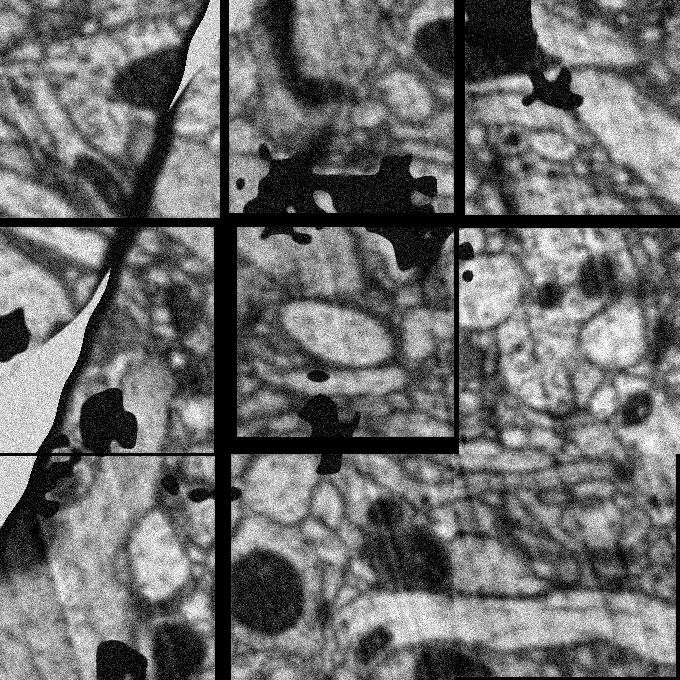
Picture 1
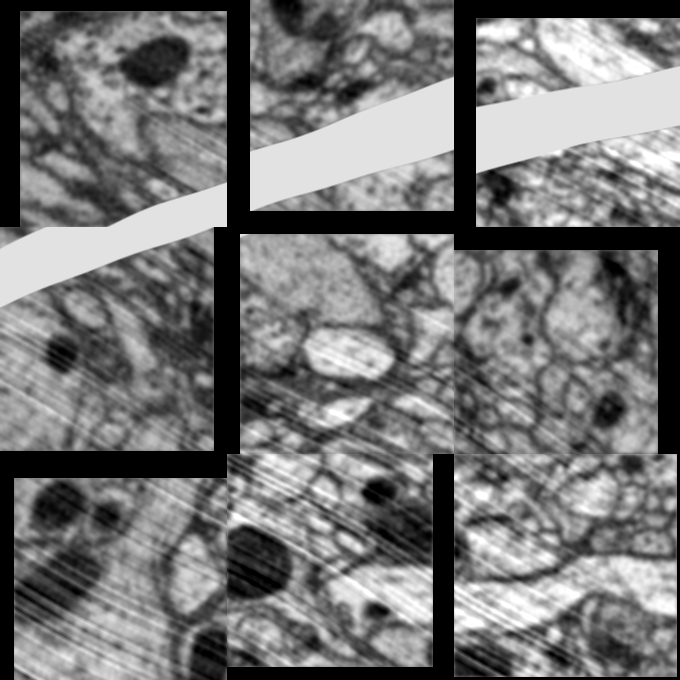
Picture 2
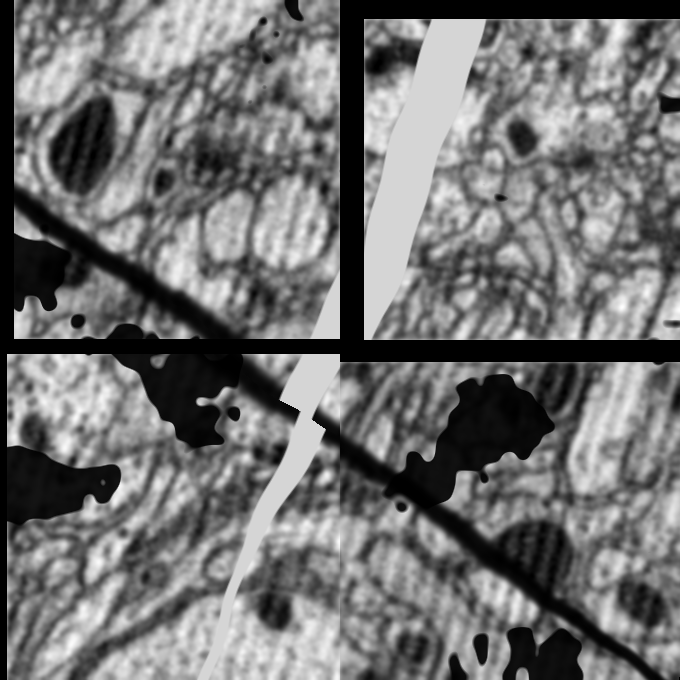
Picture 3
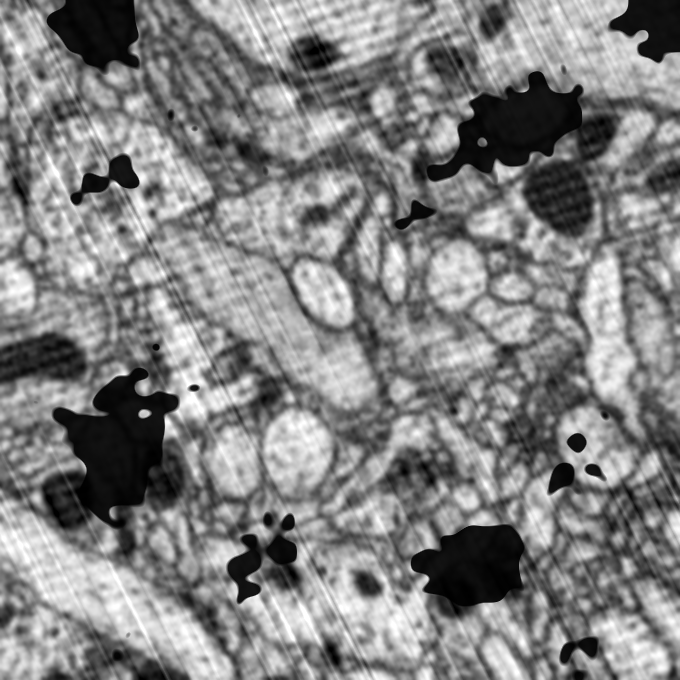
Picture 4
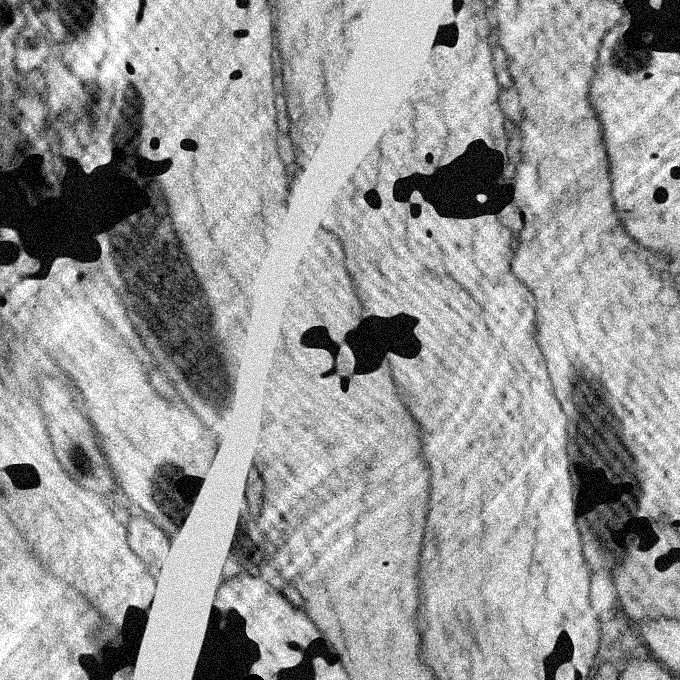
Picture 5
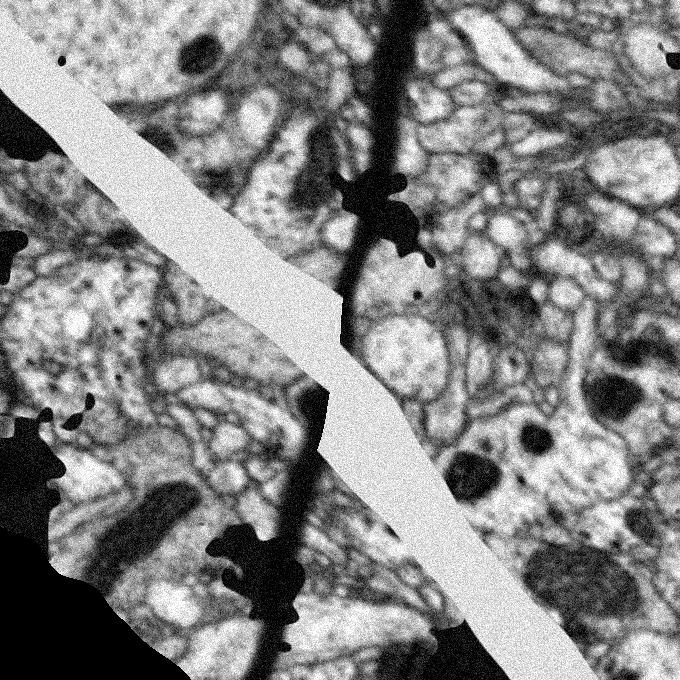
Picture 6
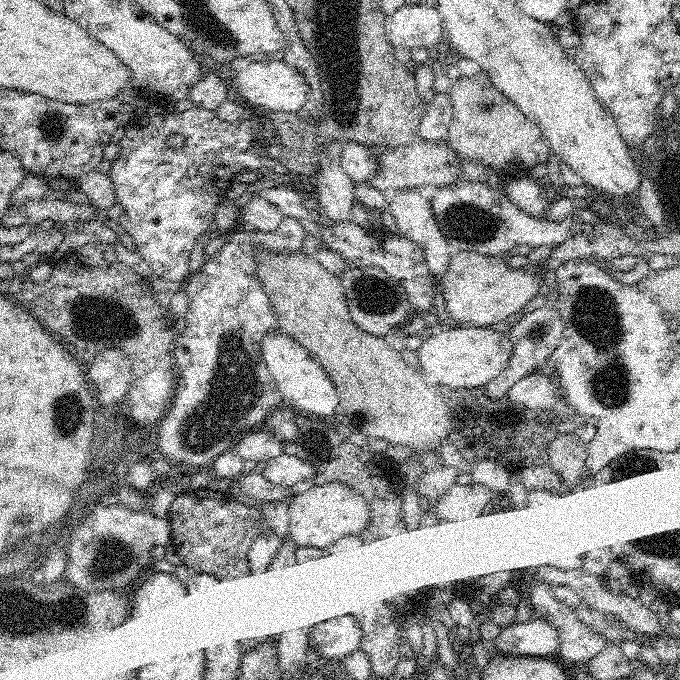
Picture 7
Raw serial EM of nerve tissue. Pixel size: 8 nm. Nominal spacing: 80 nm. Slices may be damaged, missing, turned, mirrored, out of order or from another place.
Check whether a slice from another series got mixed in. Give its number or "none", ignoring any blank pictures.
5

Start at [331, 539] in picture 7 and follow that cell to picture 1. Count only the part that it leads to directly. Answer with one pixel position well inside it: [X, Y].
[279, 485]

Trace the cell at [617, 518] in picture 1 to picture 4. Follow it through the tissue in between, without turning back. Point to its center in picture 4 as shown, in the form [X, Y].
[534, 535]

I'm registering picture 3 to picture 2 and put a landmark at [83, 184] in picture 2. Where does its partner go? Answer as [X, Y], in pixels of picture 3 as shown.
[131, 544]

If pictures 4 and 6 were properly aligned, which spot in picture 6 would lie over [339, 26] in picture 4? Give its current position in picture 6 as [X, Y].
[199, 23]

